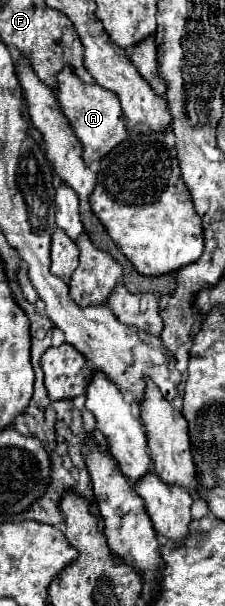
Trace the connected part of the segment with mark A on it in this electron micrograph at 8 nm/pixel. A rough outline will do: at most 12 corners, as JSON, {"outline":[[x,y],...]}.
{"outline":[[56,75],[56,97],[84,161],[128,137],[116,93]]}

